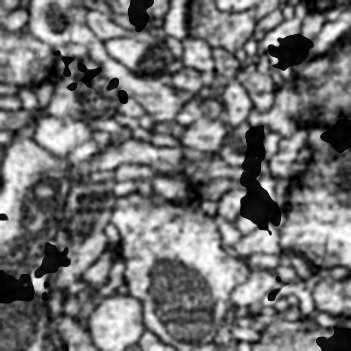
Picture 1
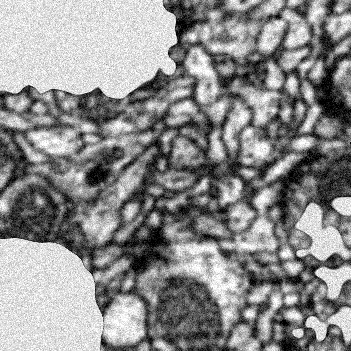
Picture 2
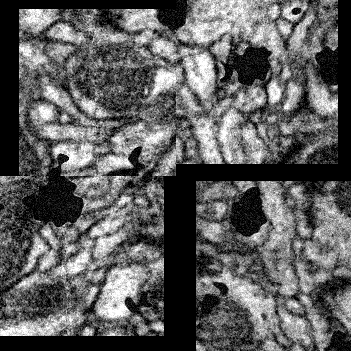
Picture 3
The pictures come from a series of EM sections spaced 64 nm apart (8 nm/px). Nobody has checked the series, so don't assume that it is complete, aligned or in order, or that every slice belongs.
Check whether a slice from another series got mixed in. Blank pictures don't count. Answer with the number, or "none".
none

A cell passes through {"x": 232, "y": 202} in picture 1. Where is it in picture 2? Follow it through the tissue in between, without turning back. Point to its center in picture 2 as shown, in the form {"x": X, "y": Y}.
{"x": 231, "y": 188}

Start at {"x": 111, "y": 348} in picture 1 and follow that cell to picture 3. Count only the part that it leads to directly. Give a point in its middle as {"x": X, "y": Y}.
{"x": 120, "y": 299}

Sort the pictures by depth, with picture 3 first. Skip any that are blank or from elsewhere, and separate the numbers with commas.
3, 2, 1

